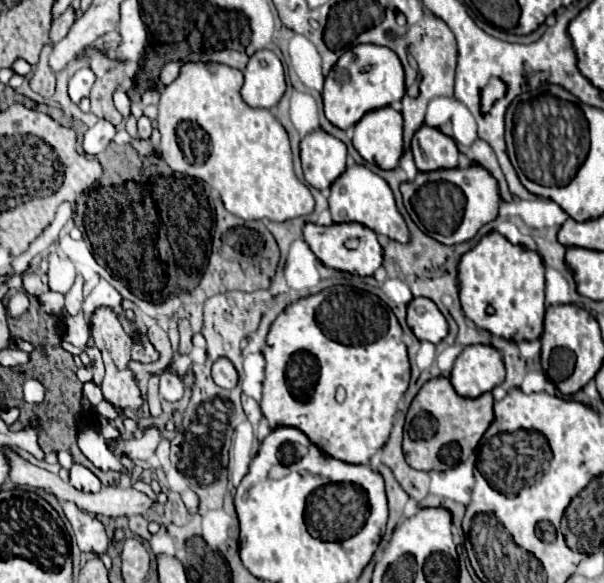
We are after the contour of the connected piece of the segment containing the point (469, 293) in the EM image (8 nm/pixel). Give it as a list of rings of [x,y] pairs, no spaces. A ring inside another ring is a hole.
[[[490,232],[480,238],[480,242],[462,256],[458,262],[458,290],[460,302],[466,318],[470,318],[478,328],[492,332],[494,336],[504,336],[508,340],[536,340],[543,332],[544,322],[544,262],[538,252],[508,242],[500,232]],[[492,306],[494,314],[488,314],[486,308]]]

